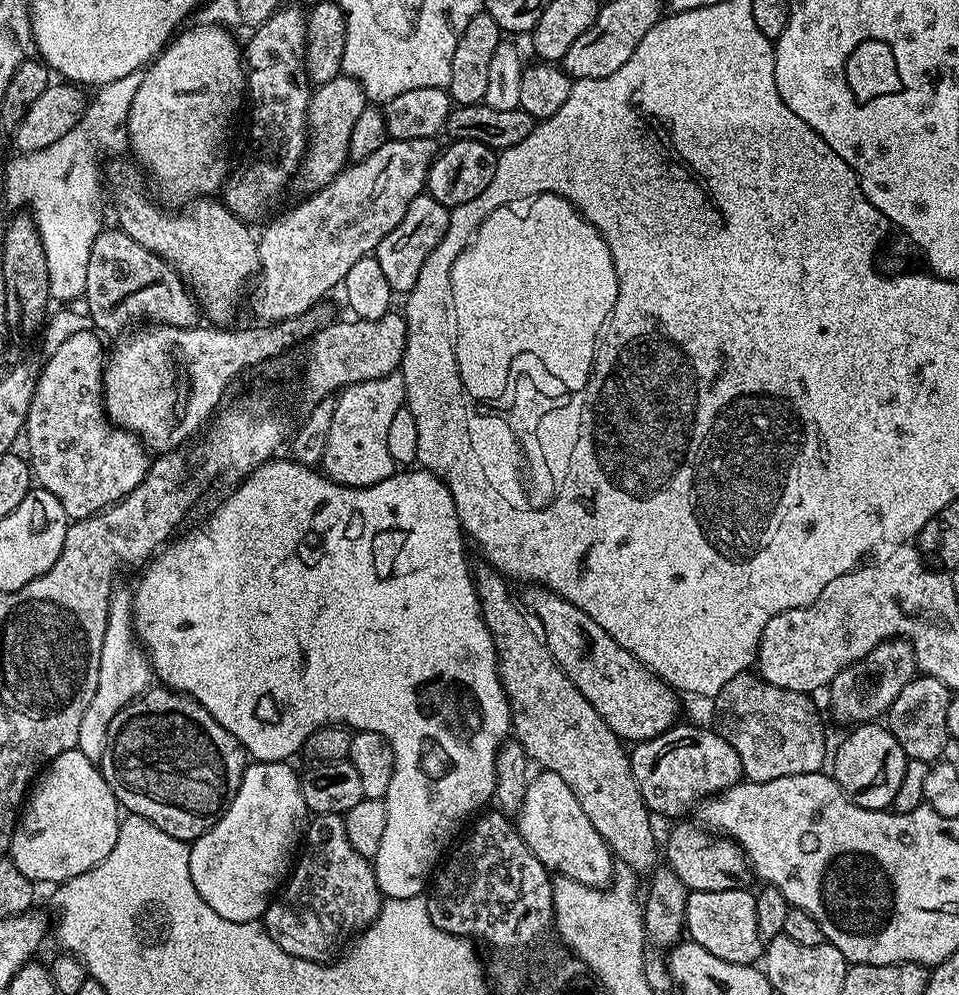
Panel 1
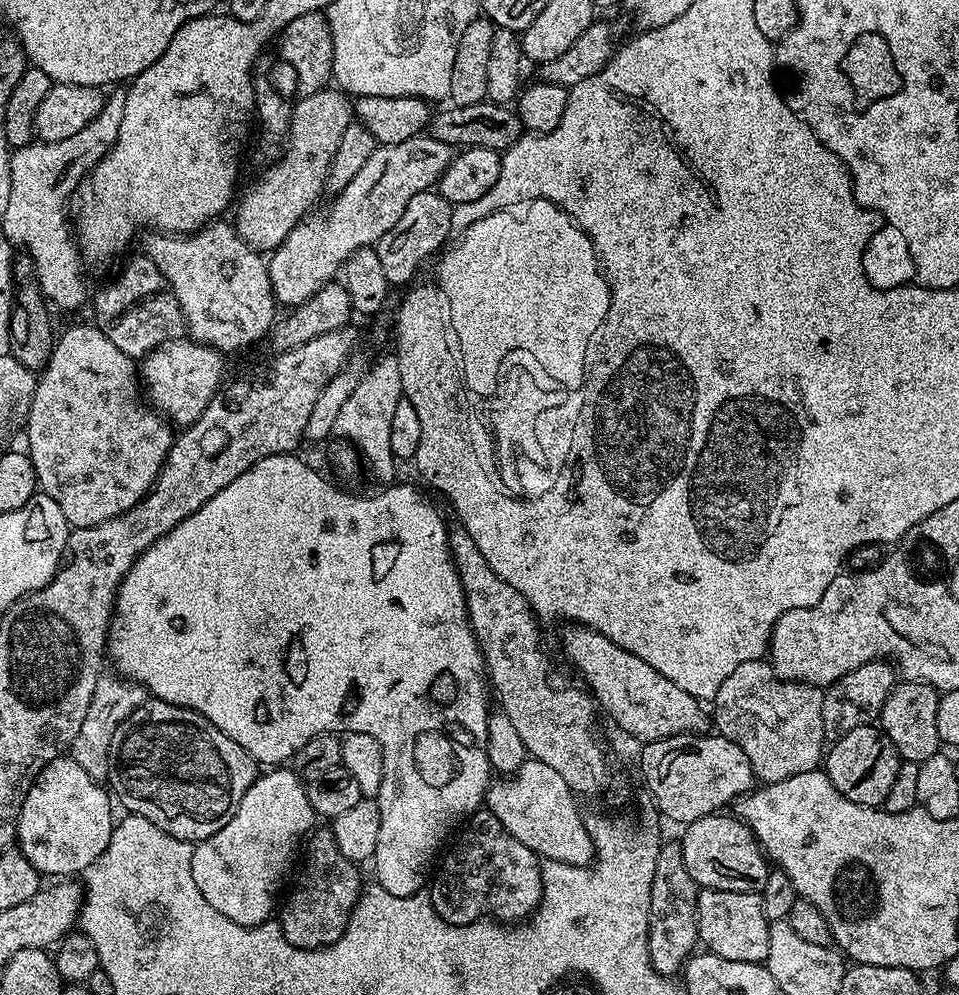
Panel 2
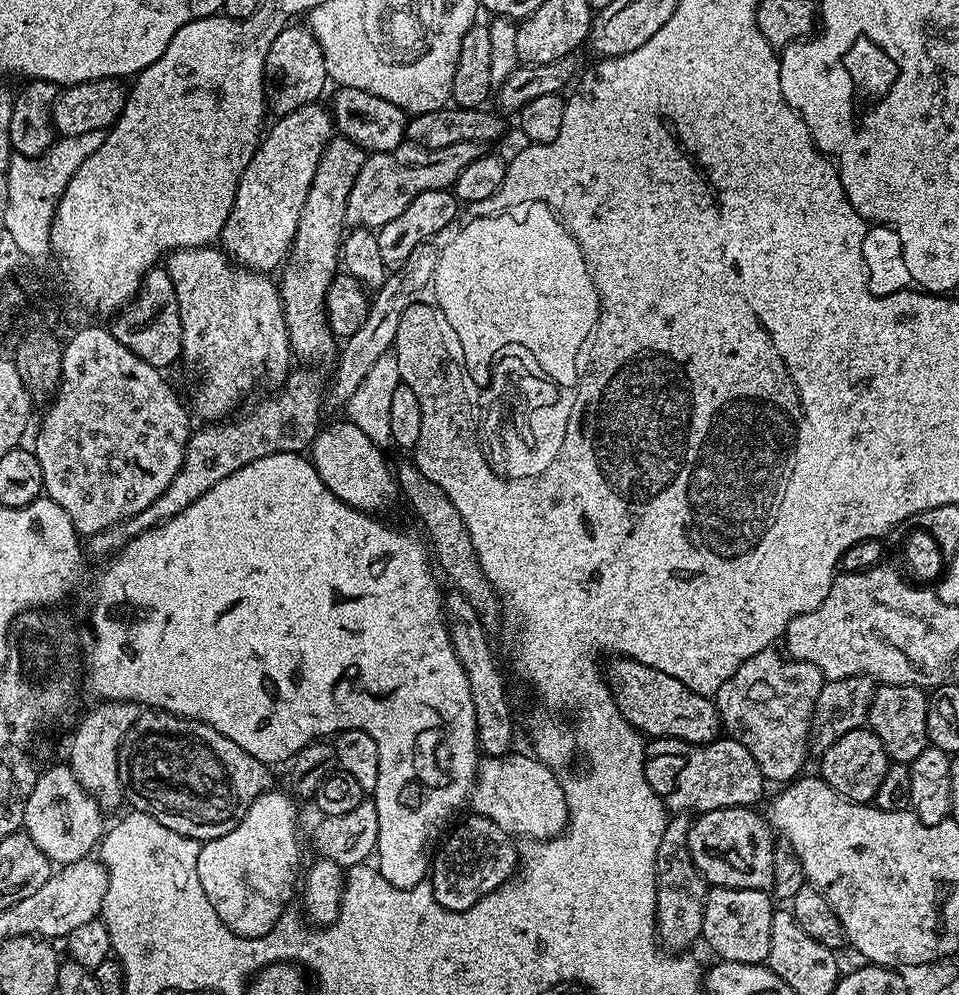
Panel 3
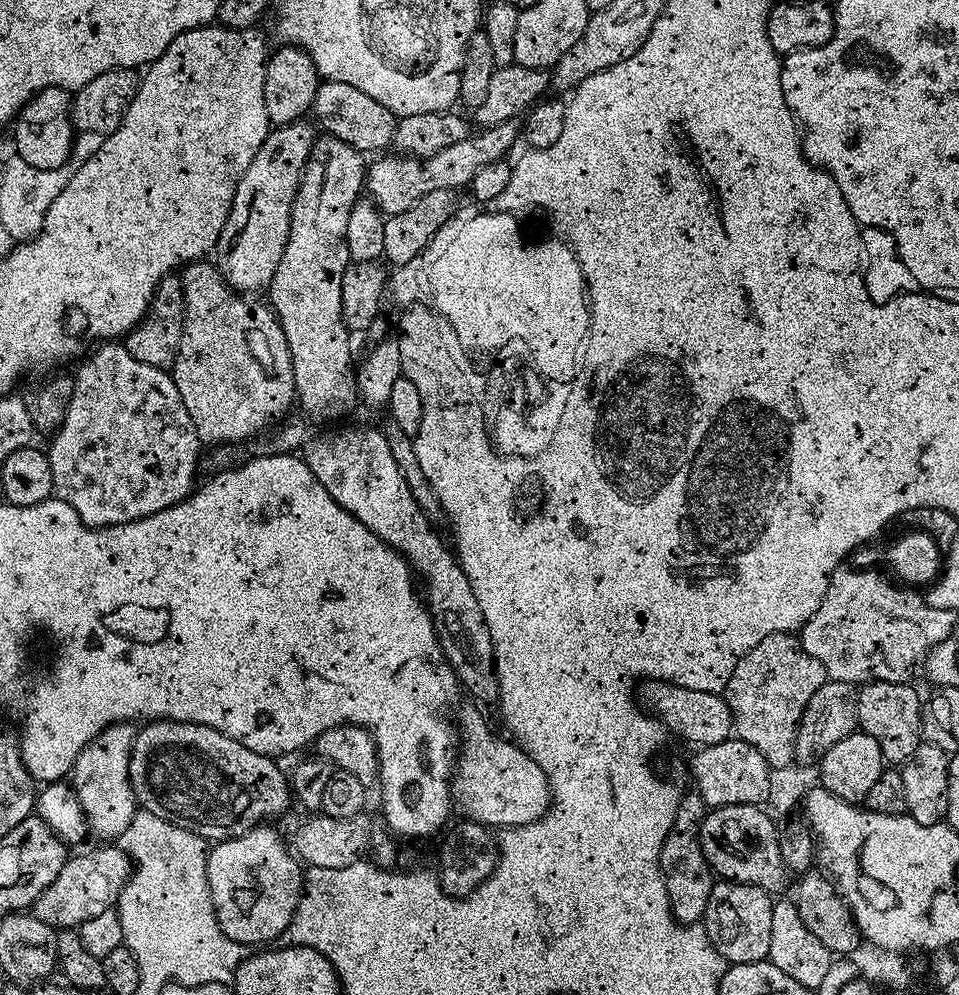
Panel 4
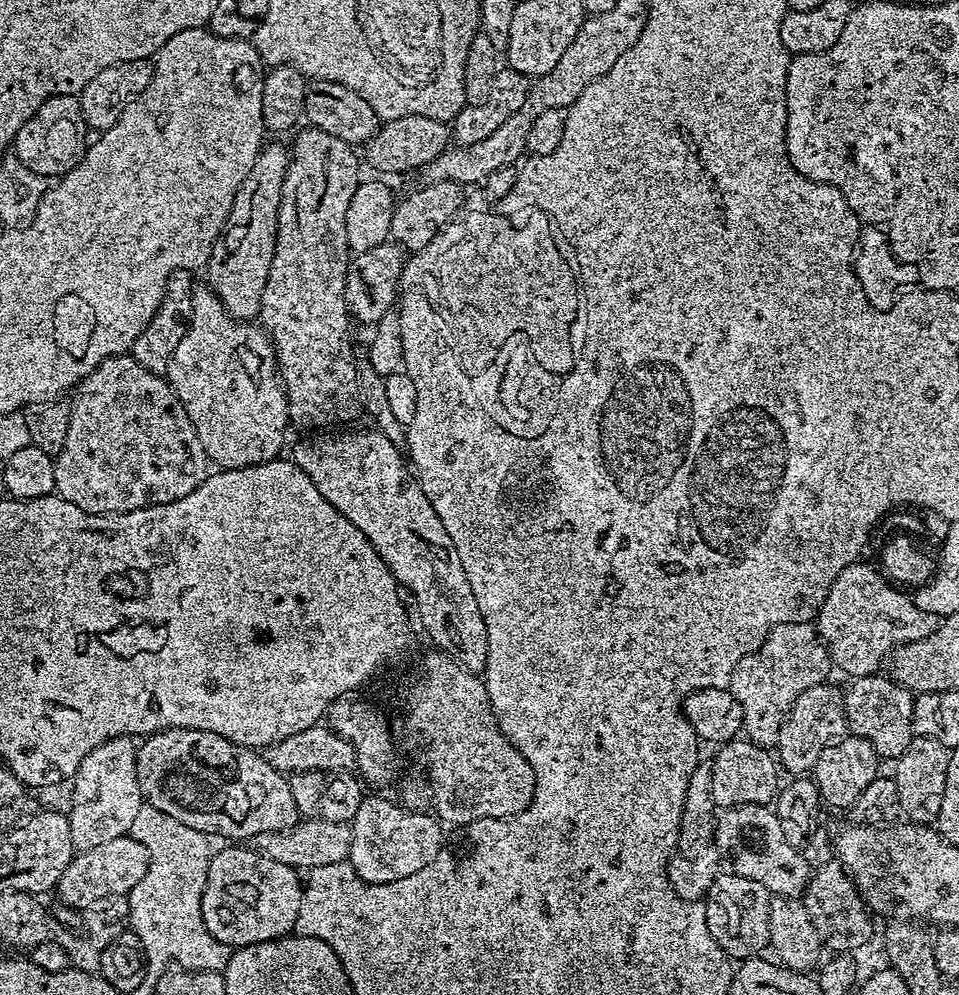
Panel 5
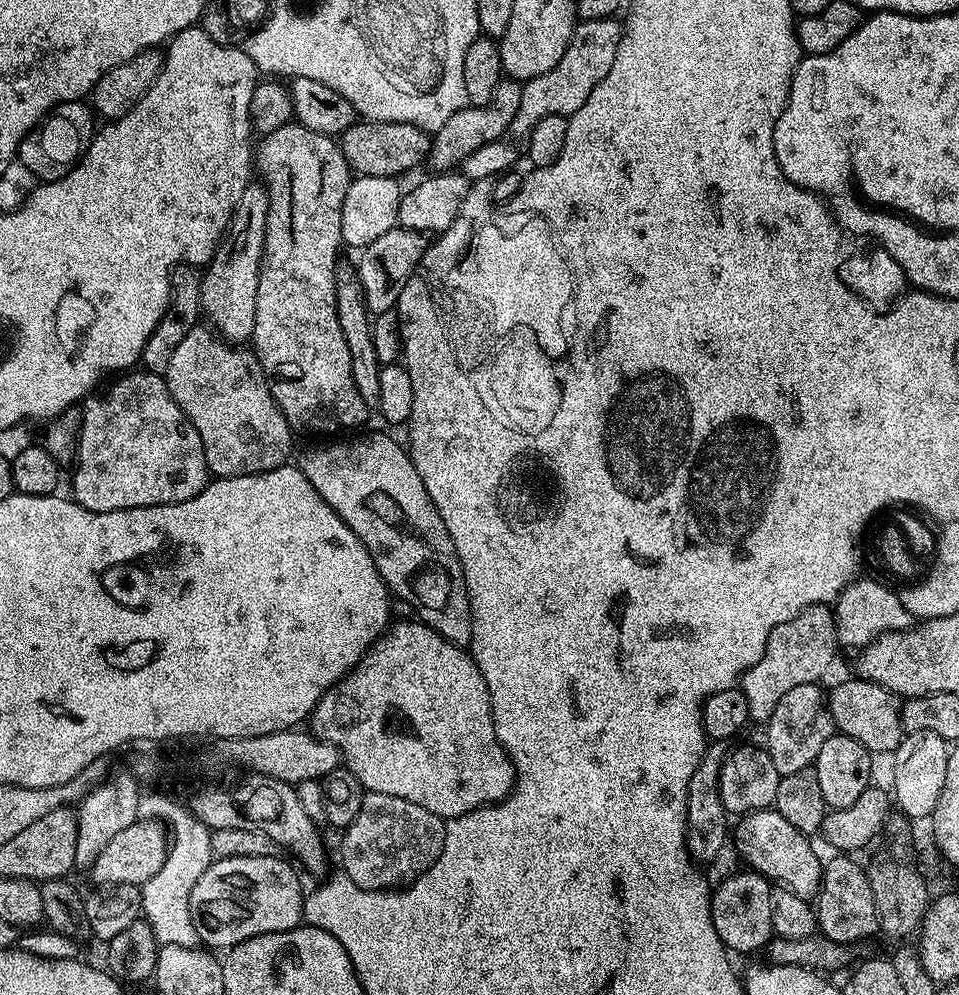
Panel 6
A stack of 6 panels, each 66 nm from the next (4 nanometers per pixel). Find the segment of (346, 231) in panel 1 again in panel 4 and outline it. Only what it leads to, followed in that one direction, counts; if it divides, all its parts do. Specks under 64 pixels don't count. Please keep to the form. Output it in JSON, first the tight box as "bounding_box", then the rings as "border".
{"bounding_box":[367,120,521,217],"border":[[[507,120],[493,128],[473,131],[462,138],[462,142],[454,142],[454,146],[446,146],[446,150],[433,156],[381,155],[373,159],[376,160],[373,164],[371,161],[367,165],[367,195],[385,217],[390,217],[402,214],[402,210],[410,210],[410,206],[414,206],[414,202],[422,198],[422,194],[430,194],[430,190],[456,192],[460,188],[467,189],[474,174],[478,174],[482,166],[490,166],[490,162],[498,162],[509,155],[507,152],[515,146],[516,136],[518,140],[521,132],[521,125],[516,120]]]}

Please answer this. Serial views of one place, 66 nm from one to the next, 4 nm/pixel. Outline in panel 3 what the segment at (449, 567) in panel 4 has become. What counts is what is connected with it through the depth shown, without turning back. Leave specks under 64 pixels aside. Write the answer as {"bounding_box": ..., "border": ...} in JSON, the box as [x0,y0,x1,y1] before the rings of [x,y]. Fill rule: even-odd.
{"bounding_box":[310,422,512,756],"border":[[[351,422],[332,424],[329,428],[321,427],[312,439],[310,459],[318,470],[318,478],[326,482],[328,489],[342,502],[346,502],[359,512],[380,514],[398,500],[398,485],[393,469],[388,468],[388,460],[384,457],[385,449],[379,444],[370,442],[358,426]],[[455,590],[449,591],[444,598],[444,615],[448,621],[448,633],[452,639],[458,660],[470,678],[470,696],[474,702],[476,715],[476,742],[481,753],[487,756],[506,756],[512,748],[512,708],[508,705],[508,688],[500,668],[496,665],[496,656],[488,645],[489,629],[478,618],[474,606],[465,596]]]}

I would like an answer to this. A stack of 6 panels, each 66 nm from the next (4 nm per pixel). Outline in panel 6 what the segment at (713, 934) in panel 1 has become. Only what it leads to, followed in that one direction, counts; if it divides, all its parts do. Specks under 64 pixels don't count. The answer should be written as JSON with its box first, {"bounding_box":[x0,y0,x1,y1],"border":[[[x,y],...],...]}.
{"bounding_box":[712,870,773,953],"border":[[[751,870],[736,872],[728,876],[712,892],[712,921],[718,938],[722,938],[729,953],[756,952],[768,939],[773,939],[772,919],[770,918],[770,894],[773,885]]]}

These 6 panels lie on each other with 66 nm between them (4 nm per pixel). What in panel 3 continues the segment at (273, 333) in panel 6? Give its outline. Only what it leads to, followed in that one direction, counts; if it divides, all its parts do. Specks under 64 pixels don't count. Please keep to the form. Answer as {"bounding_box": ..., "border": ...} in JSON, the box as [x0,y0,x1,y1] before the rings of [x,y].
{"bounding_box":[278,135,366,361],"border":[[[337,135],[328,145],[318,162],[318,170],[314,174],[314,182],[310,186],[310,194],[306,196],[306,206],[302,206],[302,214],[298,218],[298,230],[292,243],[291,253],[283,265],[284,277],[279,277],[278,287],[280,301],[284,307],[284,317],[288,327],[288,342],[292,345],[293,353],[300,356],[301,361],[328,360],[337,355],[338,340],[332,334],[332,327],[327,322],[324,303],[326,294],[332,285],[332,279],[338,275],[341,267],[341,245],[346,235],[346,206],[350,198],[350,190],[354,190],[354,182],[362,170],[366,153],[354,142],[342,135]]]}

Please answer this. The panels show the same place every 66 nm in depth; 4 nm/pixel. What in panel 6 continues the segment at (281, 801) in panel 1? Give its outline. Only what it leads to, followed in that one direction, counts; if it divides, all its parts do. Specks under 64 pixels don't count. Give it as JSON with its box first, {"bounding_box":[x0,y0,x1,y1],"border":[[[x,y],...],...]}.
{"bounding_box":[190,855,306,950],"border":[[[279,855],[262,858],[226,858],[208,867],[202,878],[198,878],[190,894],[190,914],[196,927],[196,939],[201,945],[212,950],[227,950],[258,934],[285,932],[301,923],[306,892],[305,889],[300,889],[299,874],[286,861],[280,859]]]}

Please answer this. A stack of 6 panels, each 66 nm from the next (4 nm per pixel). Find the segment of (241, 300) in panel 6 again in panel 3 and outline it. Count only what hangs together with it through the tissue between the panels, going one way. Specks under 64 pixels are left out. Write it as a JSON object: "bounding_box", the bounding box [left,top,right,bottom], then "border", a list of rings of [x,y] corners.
{"bounding_box":[219,102,334,274],"border":[[[317,102],[314,104],[307,104],[302,106],[298,110],[294,110],[290,114],[279,117],[275,122],[276,125],[272,129],[269,127],[267,131],[263,133],[260,145],[256,147],[256,152],[250,158],[250,162],[246,166],[246,170],[242,174],[242,178],[238,182],[238,194],[234,198],[234,206],[230,210],[230,214],[226,218],[226,226],[220,232],[219,243],[222,245],[223,251],[227,252],[241,268],[248,268],[251,272],[262,272],[265,274],[272,274],[272,271],[279,269],[281,265],[287,261],[291,250],[292,243],[296,237],[296,231],[298,230],[298,218],[302,214],[302,206],[306,206],[306,196],[310,194],[310,186],[314,182],[314,174],[318,170],[318,162],[322,158],[322,154],[326,150],[326,146],[330,141],[334,139],[334,125],[332,122],[332,113],[327,107],[323,108],[323,103]]]}

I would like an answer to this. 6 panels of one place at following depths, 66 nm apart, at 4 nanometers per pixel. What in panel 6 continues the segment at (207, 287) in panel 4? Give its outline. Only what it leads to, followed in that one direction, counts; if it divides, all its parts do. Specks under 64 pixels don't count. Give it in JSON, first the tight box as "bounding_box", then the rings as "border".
{"bounding_box":[162,326,294,477],"border":[[[195,326],[190,329],[182,342],[178,343],[178,348],[170,357],[170,364],[162,375],[168,383],[169,392],[174,402],[178,404],[181,410],[186,414],[186,418],[198,430],[198,438],[202,438],[202,450],[206,454],[206,466],[213,477],[221,476],[257,476],[259,472],[269,472],[275,468],[285,467],[289,463],[288,455],[292,452],[292,439],[294,433],[286,418],[282,414],[280,407],[276,405],[276,399],[272,396],[272,385],[264,374],[264,367],[260,365],[260,360],[256,357],[255,351],[248,346],[237,346],[232,342],[225,342],[218,338],[217,333],[211,327]]]}

